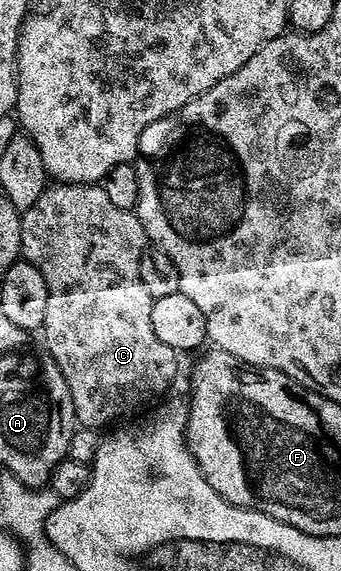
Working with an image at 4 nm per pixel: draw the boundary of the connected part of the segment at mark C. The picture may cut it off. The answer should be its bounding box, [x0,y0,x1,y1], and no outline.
[21,183,179,430]

